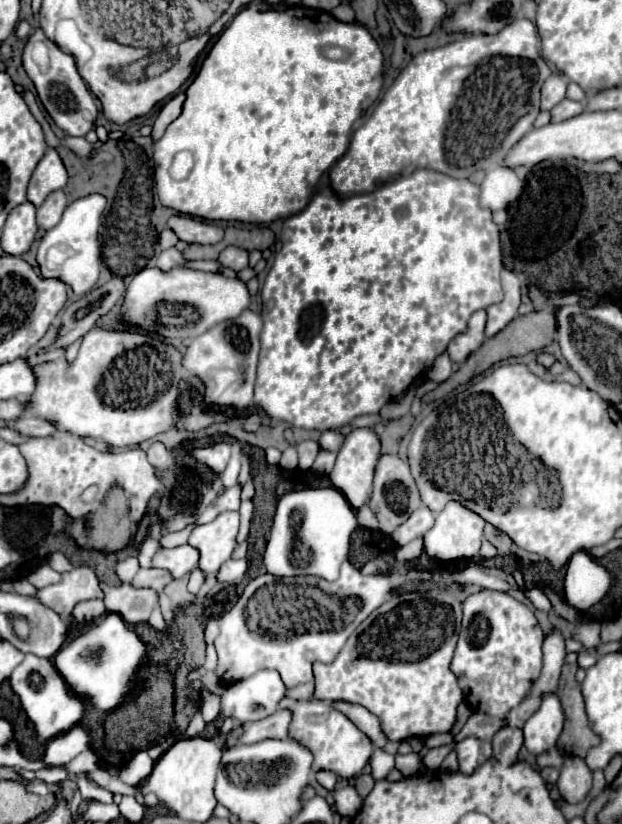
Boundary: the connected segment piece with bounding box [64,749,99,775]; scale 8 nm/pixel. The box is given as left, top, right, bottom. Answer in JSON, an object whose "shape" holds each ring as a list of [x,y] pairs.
{"shape":[[[88,749],[64,766],[70,773],[79,775],[90,772],[90,768],[97,769],[99,767],[99,759],[91,749]]]}

